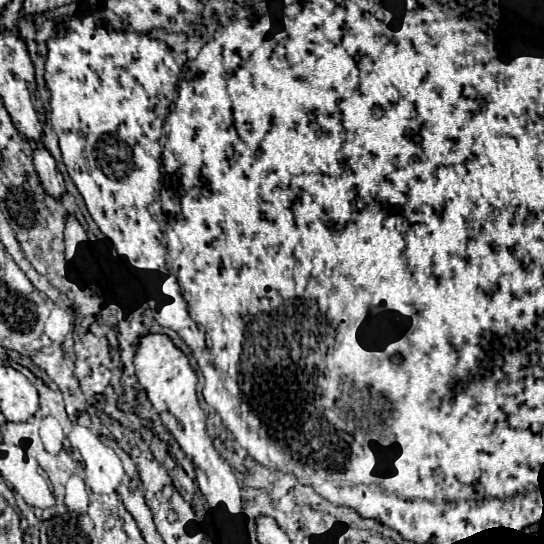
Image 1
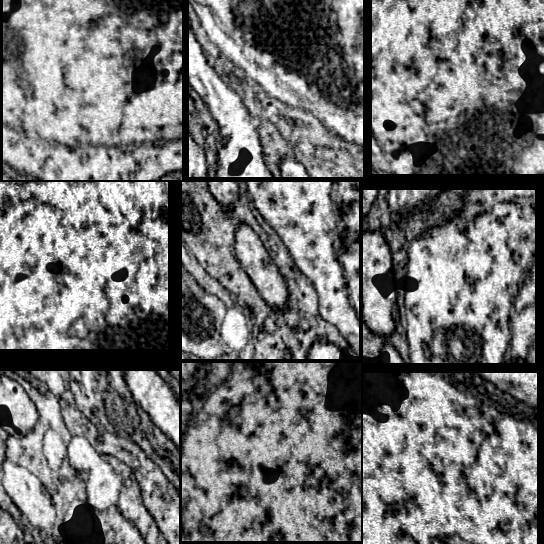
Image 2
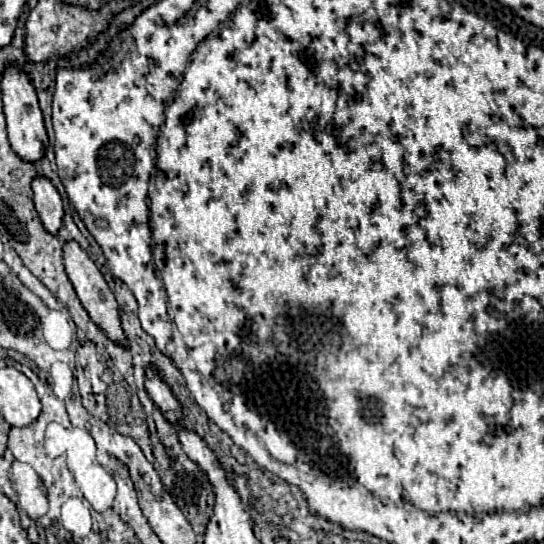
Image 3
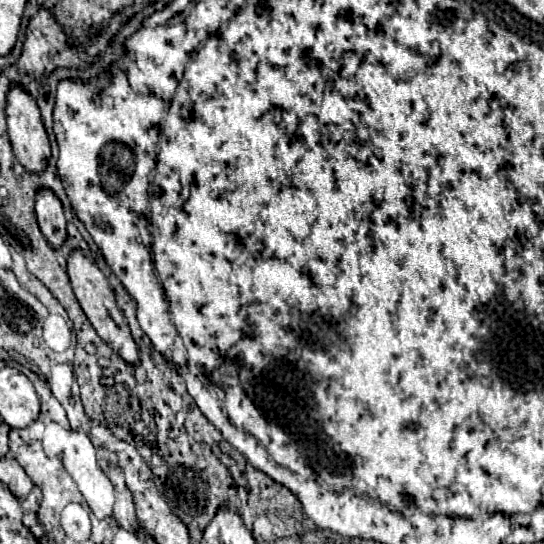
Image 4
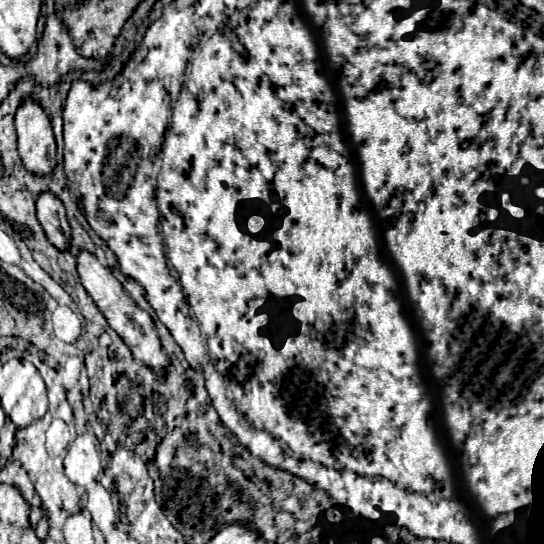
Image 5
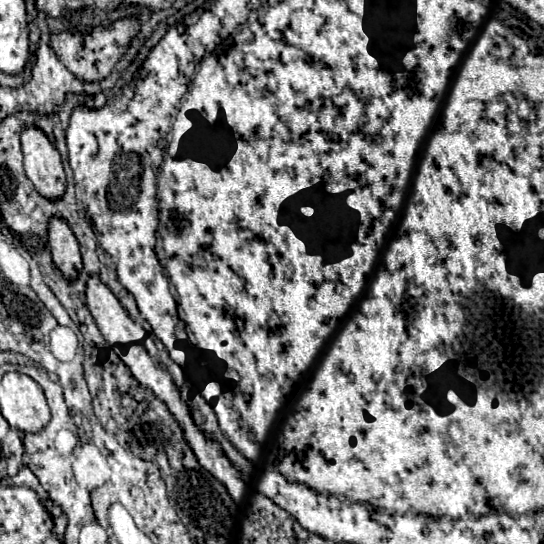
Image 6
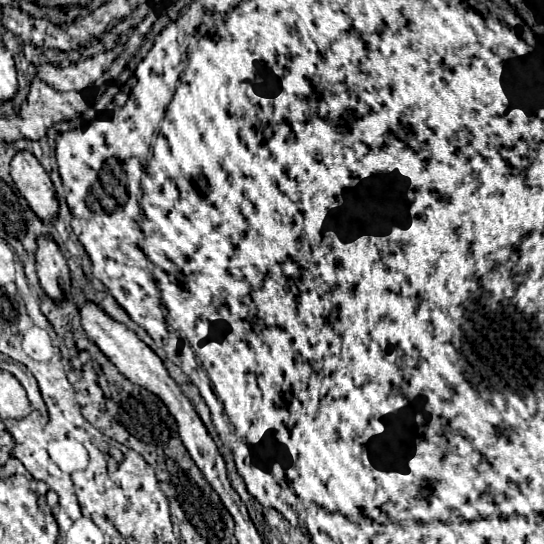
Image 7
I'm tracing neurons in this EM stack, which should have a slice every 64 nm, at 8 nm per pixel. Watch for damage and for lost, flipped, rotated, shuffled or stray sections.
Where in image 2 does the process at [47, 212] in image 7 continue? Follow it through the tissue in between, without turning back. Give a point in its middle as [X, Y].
[372, 257]

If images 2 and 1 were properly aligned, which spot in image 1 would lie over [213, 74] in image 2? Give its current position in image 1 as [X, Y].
[206, 442]

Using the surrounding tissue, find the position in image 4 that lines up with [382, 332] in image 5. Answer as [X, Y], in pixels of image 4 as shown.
[365, 333]

